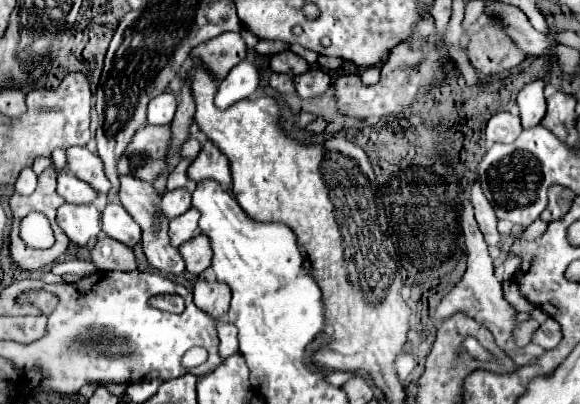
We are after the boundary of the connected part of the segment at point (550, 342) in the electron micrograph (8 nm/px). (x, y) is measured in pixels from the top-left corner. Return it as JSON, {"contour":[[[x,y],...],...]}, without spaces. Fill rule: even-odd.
{"contour":[[[549,318],[545,324],[539,326],[539,330],[533,336],[533,342],[543,346],[545,350],[557,348],[557,344],[561,342],[561,326],[553,318]]]}

